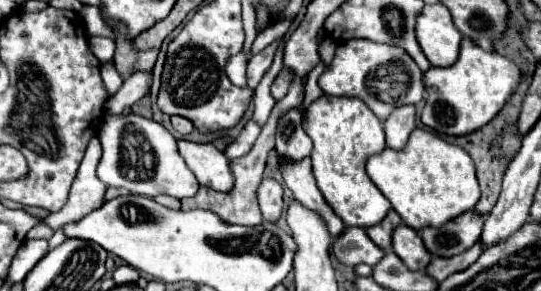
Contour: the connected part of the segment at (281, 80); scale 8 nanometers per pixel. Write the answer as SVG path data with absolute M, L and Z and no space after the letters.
M283 68L283 70L281 70L281 74L277 76L277 80L275 80L275 82L273 82L273 86L271 86L271 96L273 96L275 100L281 100L281 98L287 94L289 84L291 84L291 74Z

